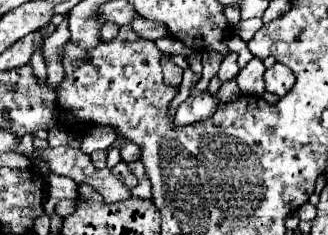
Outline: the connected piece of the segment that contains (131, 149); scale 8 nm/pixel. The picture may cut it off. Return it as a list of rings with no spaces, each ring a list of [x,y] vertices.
[[[120,138],[114,140],[112,148],[120,148],[120,156],[124,162],[132,162],[132,160],[140,160],[140,148],[134,142],[122,142]]]

